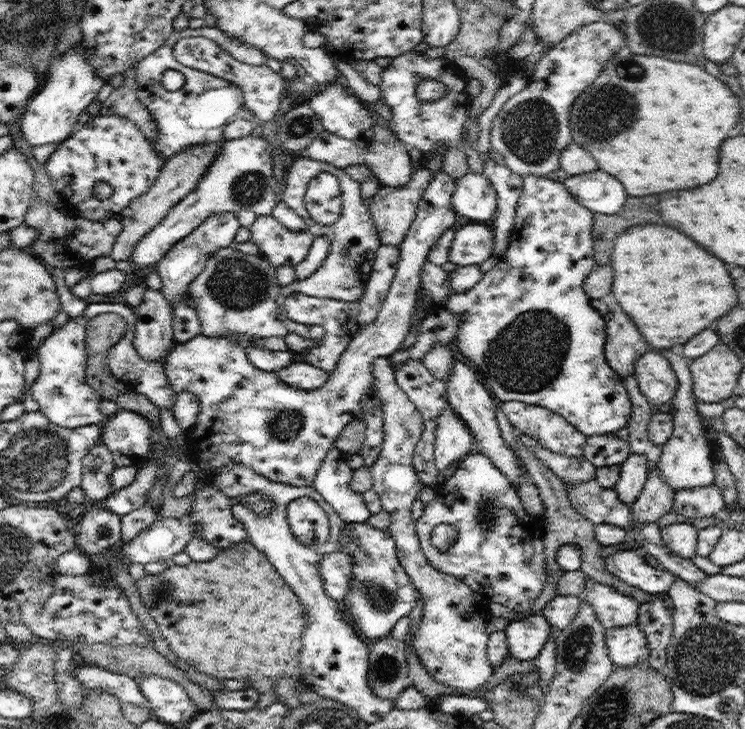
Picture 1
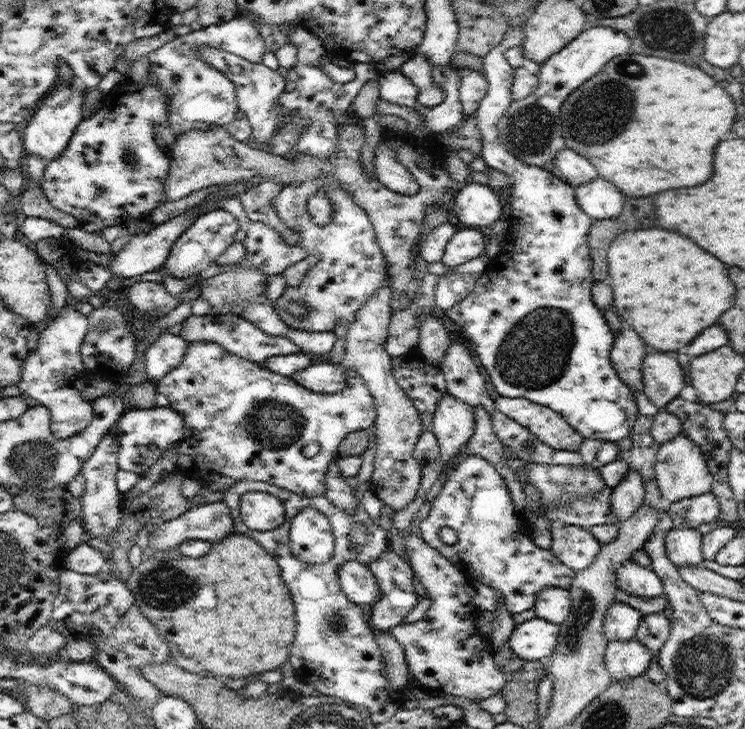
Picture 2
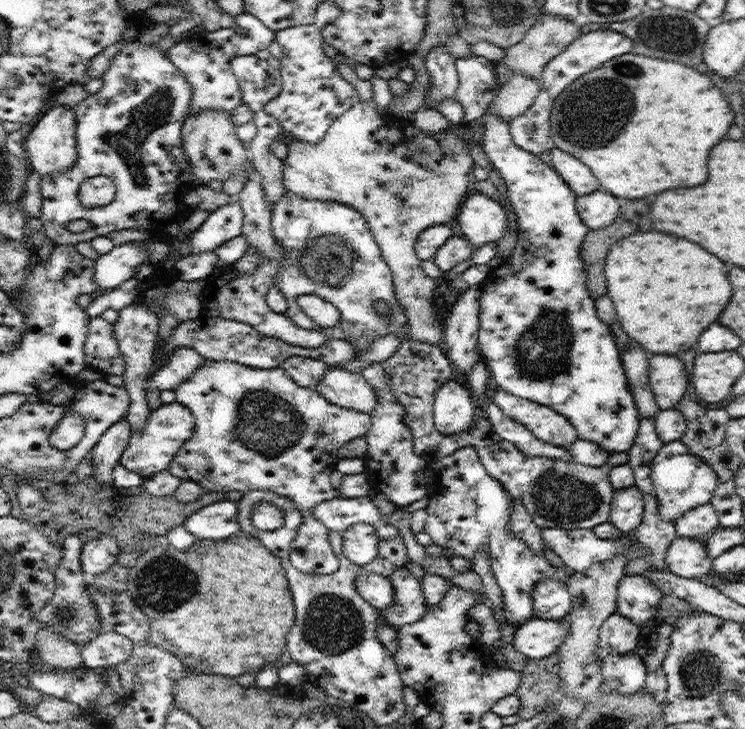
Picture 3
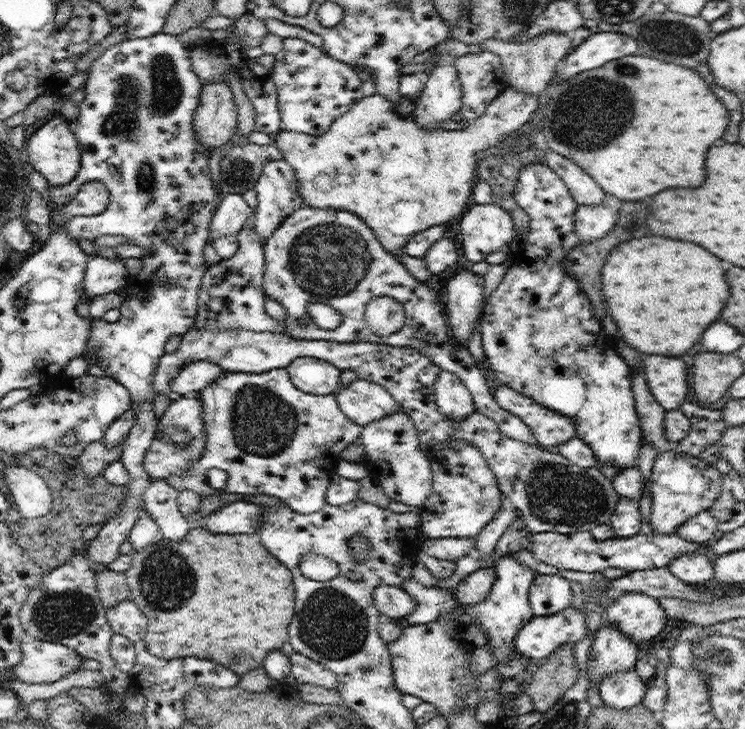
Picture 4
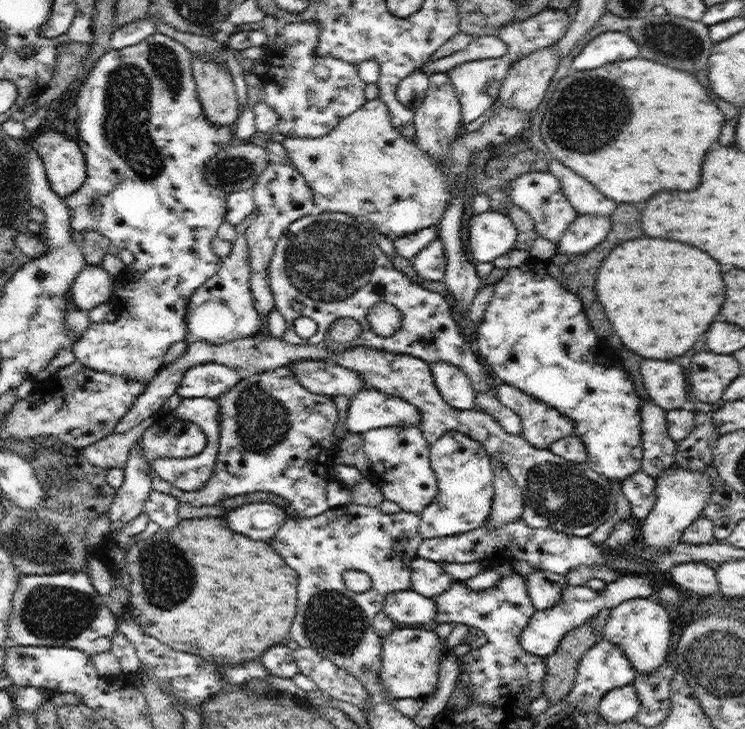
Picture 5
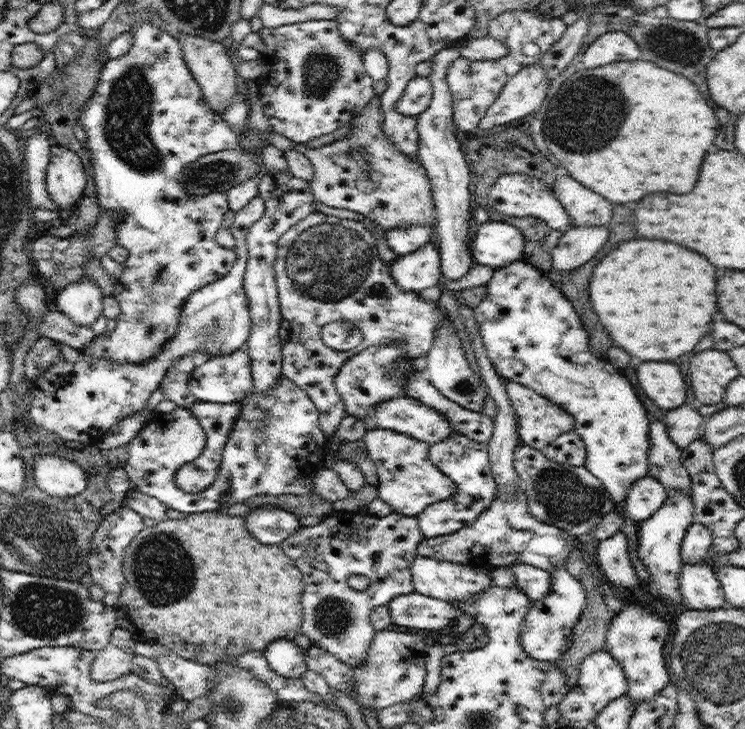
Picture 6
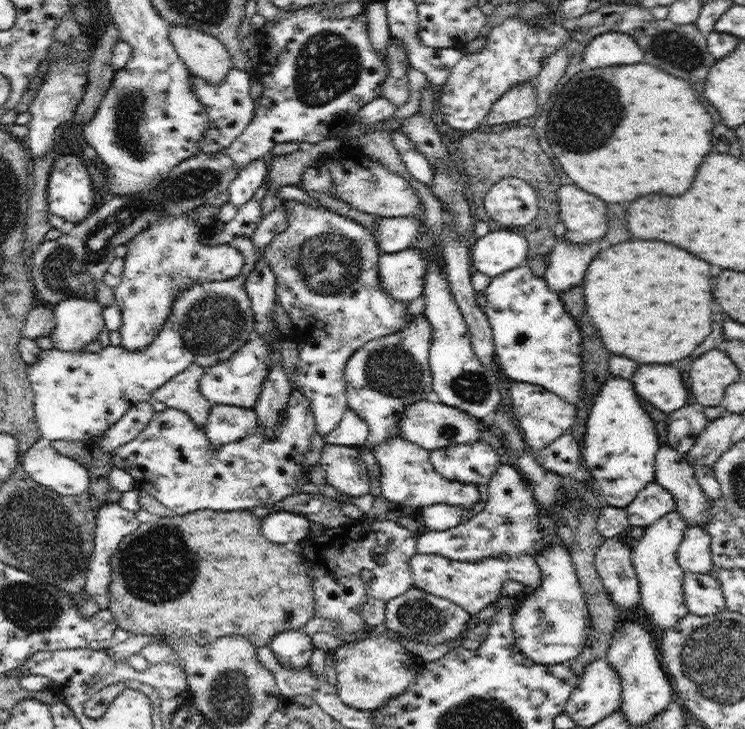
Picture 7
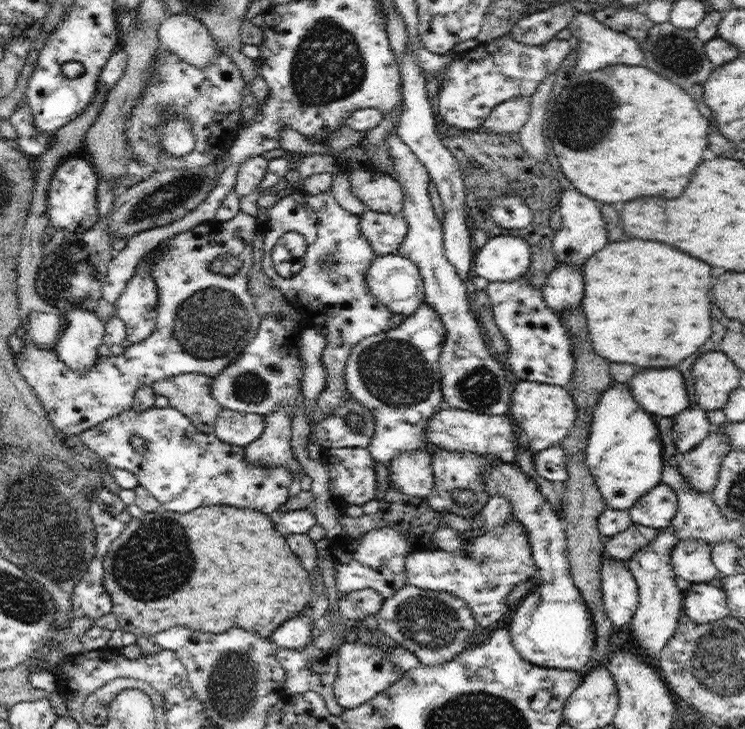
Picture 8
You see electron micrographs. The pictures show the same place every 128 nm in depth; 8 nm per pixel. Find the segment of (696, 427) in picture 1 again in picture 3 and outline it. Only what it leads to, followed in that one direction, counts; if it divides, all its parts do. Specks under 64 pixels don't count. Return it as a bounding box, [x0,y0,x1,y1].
[650,439,717,522]

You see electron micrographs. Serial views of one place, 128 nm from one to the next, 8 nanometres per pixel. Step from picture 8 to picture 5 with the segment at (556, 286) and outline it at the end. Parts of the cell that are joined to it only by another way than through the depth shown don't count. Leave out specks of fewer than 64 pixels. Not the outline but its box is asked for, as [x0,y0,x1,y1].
[558,215,610,255]

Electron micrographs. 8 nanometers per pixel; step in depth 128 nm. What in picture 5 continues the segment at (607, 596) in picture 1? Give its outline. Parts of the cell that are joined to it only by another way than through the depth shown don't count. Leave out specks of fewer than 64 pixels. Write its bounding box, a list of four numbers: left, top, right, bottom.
[570,637,637,712]

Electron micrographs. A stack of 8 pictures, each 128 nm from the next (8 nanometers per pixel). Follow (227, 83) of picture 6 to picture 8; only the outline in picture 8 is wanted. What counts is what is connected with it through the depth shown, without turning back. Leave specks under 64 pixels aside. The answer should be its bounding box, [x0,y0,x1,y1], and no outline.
[159,13,220,68]

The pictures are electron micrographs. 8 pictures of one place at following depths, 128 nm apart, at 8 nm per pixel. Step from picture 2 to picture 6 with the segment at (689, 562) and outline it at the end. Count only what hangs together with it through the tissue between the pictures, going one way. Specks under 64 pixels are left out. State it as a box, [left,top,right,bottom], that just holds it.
[679,563,727,610]

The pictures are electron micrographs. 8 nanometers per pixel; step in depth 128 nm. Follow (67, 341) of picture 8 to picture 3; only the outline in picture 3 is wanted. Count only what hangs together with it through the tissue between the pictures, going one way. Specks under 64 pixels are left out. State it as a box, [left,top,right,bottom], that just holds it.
[94,240,149,289]

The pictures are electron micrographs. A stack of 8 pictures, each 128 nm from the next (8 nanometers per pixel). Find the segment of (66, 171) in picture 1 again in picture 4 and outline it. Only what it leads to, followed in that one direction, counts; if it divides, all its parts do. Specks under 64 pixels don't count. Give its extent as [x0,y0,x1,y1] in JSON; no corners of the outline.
[48,32,222,566]

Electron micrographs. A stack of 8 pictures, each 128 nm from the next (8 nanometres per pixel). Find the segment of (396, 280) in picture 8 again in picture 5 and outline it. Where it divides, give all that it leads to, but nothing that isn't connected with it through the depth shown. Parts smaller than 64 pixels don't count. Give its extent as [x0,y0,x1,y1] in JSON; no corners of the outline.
[413,237,446,282]

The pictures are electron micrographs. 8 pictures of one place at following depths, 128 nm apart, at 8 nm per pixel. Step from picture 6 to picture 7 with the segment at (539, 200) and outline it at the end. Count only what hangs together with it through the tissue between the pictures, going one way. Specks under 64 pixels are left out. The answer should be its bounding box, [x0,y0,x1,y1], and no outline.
[484,176,538,228]

